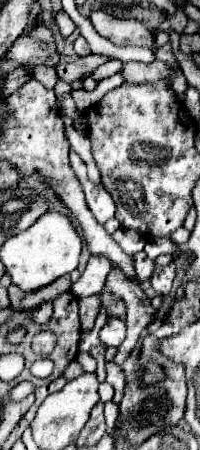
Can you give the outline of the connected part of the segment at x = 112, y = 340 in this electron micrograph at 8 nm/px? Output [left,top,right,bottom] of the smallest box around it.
[99,316,125,346]

